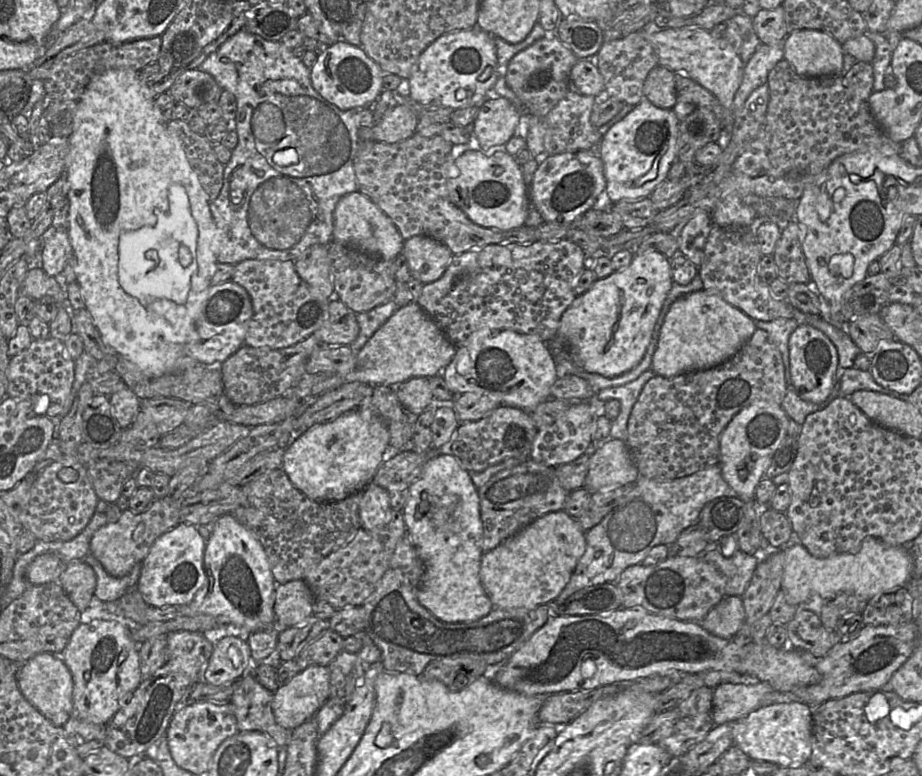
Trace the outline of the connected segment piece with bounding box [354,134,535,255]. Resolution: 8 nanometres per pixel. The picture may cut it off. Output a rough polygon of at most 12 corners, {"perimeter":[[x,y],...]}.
{"perimeter":[[440,135],[362,142],[358,190],[404,240],[453,255],[532,243],[535,227],[490,229],[449,198]]}

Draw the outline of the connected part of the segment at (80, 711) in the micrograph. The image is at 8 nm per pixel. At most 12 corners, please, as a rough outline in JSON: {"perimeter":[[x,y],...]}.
{"perimeter":[[80,623],[59,655],[73,716],[106,726],[141,682],[130,629]]}

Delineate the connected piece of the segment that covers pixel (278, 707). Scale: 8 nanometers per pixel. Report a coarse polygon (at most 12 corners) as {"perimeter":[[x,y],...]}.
{"perimeter":[[306,667],[274,692],[272,711],[292,731],[328,697],[328,667]]}

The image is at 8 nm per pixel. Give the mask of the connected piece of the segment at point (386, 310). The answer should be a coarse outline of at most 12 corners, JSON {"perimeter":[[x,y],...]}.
{"perimeter":[[390,299],[369,311],[356,313],[359,334],[349,345],[360,351],[398,308]]}

